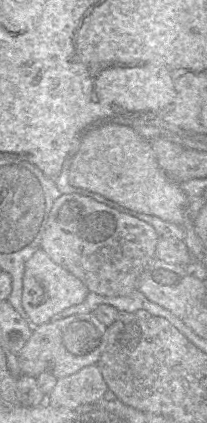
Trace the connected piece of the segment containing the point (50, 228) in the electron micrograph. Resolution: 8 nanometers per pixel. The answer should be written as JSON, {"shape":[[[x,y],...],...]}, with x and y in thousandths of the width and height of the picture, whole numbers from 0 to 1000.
{"shape":[[[333,456],[256,480],[198,586],[266,622],[386,660],[435,690],[556,702],[667,683],[671,652],[754,610],[763,565],[749,541],[715,527],[435,463]]]}

